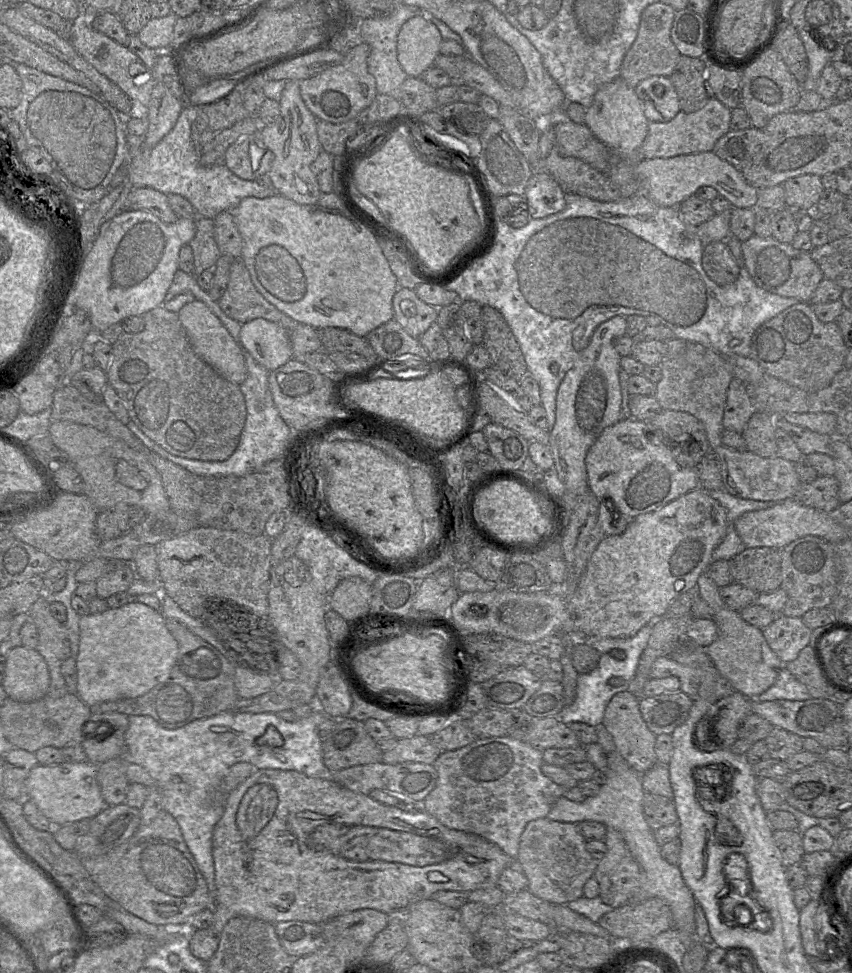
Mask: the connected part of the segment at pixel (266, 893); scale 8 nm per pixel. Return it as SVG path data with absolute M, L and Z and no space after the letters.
M260 769L260 770L254 770L254 772L253 772L253 773L252 773L252 774L251 774L251 775L250 775L250 776L249 776L249 777L248 777L248 778L247 778L247 779L246 779L246 780L244 780L244 781L243 781L243 782L242 782L242 783L241 783L241 784L240 784L240 785L239 785L239 786L237 786L237 787L236 787L236 788L235 788L235 789L234 789L234 790L233 790L233 791L232 791L232 792L231 792L231 793L230 793L230 795L229 795L229 797L228 797L228 799L227 799L227 802L226 802L226 805L225 805L225 810L224 810L224 813L223 813L223 815L222 815L222 816L221 816L221 818L220 818L220 819L219 819L219 821L218 821L218 822L217 822L217 823L216 823L216 825L215 825L215 827L214 827L214 830L213 830L213 836L212 836L212 855L213 855L213 861L214 861L214 871L215 871L215 892L214 892L214 899L213 899L213 900L212 900L212 906L211 906L211 907L212 907L212 909L213 909L213 913L214 913L214 918L213 918L213 926L214 926L214 927L215 927L215 928L216 928L216 929L217 929L217 930L218 930L218 931L222 931L222 930L223 930L223 928L224 928L224 926L225 926L225 924L226 924L226 923L227 923L227 922L228 922L228 921L229 921L229 920L230 920L230 919L231 919L231 918L232 918L232 917L234 917L234 916L243 916L243 917L250 917L250 918L255 918L255 919L258 919L258 920L262 920L262 921L265 921L265 922L268 922L268 923L272 923L272 924L276 924L276 923L279 923L279 922L285 922L285 921L302 921L302 922L308 922L308 923L325 923L325 922L327 922L327 921L328 921L328 920L330 920L330 919L332 919L332 918L334 918L334 917L337 917L337 916L339 916L339 915L342 915L342 914L345 914L345 913L349 913L349 912L352 912L352 911L355 911L355 910L359 910L359 909L364 909L364 908L369 908L369 909L375 909L375 910L378 910L378 911L381 911L381 912L384 912L384 913L386 913L386 914L388 914L388 915L389 915L389 916L395 916L395 915L396 915L396 914L401 914L401 912L404 912L404 911L405 911L405 910L407 910L407 909L408 909L408 908L409 908L409 907L410 907L410 906L411 906L411 905L414 905L414 904L415 904L415 903L417 903L417 902L419 902L419 901L422 901L422 900L425 900L425 899L429 899L429 898L431 898L431 896L432 896L432 895L433 895L433 894L434 894L434 893L435 893L435 892L437 892L437 891L440 891L440 890L449 890L449 891L460 891L460 892L466 892L466 893L469 893L469 892L472 892L472 891L475 891L475 890L478 890L478 889L484 889L484 888L489 888L489 887L494 887L494 886L497 886L497 881L498 881L498 878L499 878L499 876L500 876L500 874L501 874L501 872L502 872L502 871L503 871L503 870L504 870L504 869L505 869L505 868L506 868L506 867L508 867L508 866L510 866L510 865L512 865L512 863L513 863L513 860L512 860L512 859L511 859L511 858L510 858L510 857L509 857L509 856L508 856L508 855L507 855L507 854L506 854L506 853L505 853L505 852L504 852L504 851L503 851L503 850L502 850L502 849L501 849L501 848L500 848L500 847L499 847L499 846L497 846L497 845L496 845L496 844L495 844L495 843L493 843L493 842L490 842L490 841L488 841L488 840L487 840L487 839L485 839L485 838L483 838L483 837L481 837L481 836L479 836L479 835L477 835L477 834L474 834L474 833L467 833L467 832L464 832L464 831L459 831L459 830L455 830L455 829L450 829L450 828L448 828L448 827L446 827L446 826L444 826L444 825L443 825L443 824L441 824L441 823L440 823L440 822L439 822L439 821L438 821L438 820L437 820L437 819L436 819L436 818L435 818L435 817L433 817L433 816L432 816L432 815L430 815L430 814L429 814L429 813L427 813L427 812L426 812L426 811L425 811L425 810L424 810L424 809L422 809L422 804L421 804L421 809L420 809L420 810L413 810L413 811L404 811L404 810L401 810L401 809L399 809L399 808L397 808L397 807L395 807L395 806L389 806L389 805L385 805L385 804L383 804L383 803L381 803L381 802L379 802L379 801L376 801L376 800L374 800L374 799L373 799L373 798L371 798L371 797L370 797L370 796L369 796L369 795L366 795L366 794L362 794L362 793L357 793L357 792L354 792L354 791L351 791L351 790L350 790L350 789L348 789L348 788L346 788L346 787L344 787L344 786L342 786L342 785L341 785L341 784L339 784L339 783L337 783L337 782L335 782L335 781L334 781L334 780L333 780L333 779L332 779L332 777L331 777L331 778L312 778L312 777L308 777L308 776L306 776L306 775L304 775L304 774L302 774L302 773L300 773L300 772L297 772L297 771L289 771L289 770L281 770L281 769Z

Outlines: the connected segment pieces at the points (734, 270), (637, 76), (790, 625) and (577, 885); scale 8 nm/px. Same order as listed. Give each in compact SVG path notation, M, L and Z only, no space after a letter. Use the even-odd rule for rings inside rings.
M726 241L705 244L702 267L708 277L718 285L733 283L738 278L740 271Z
M663 2L648 5L642 12L638 34L624 56L620 77L631 87L650 76L670 77L681 54L671 39L671 28L676 10Z
M778 615L763 630L763 636L769 647L783 664L795 660L800 651L809 645L812 630L799 617Z
M547 817L530 821L520 837L518 855L514 861L528 880L527 889L536 897L555 905L566 905L582 897L583 887L593 877L599 862L587 851L586 842L577 824L553 821Z

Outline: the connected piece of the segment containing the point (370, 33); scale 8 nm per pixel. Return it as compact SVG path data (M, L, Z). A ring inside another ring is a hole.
M392 1L392 12L385 17L374 17L358 20L356 26L356 41L369 45L370 54L367 59L368 71L375 78L377 93L392 96L400 101L400 88L408 78L397 59L397 37L402 25L412 17L421 16L432 22L439 30L443 40L453 40L463 46L461 37L452 31L444 22L435 18L426 10L415 6L408 6L399 1Z

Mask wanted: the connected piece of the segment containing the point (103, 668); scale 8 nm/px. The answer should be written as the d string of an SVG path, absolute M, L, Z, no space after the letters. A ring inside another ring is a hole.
M129 602L117 609L109 608L101 614L82 616L79 620L79 632L76 695L89 707L148 693L169 675L178 656L177 641L169 632L162 612L142 603Z

